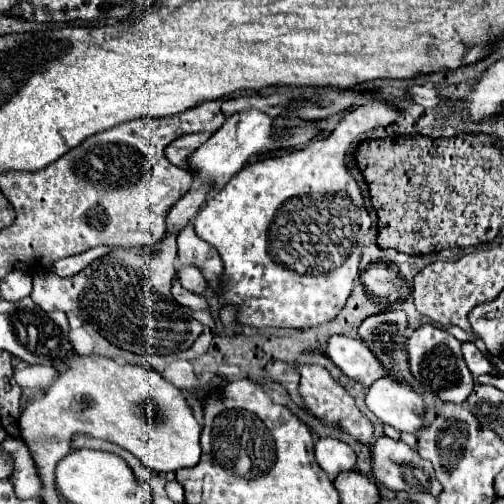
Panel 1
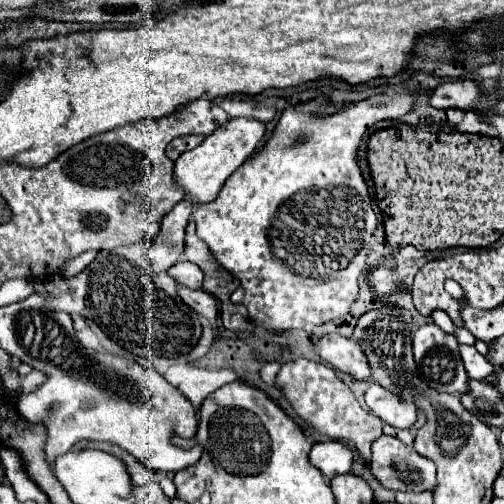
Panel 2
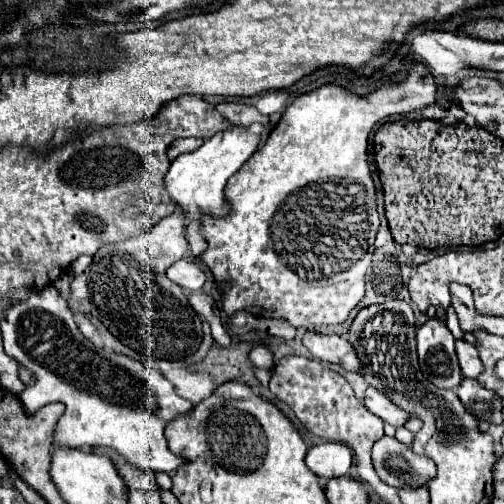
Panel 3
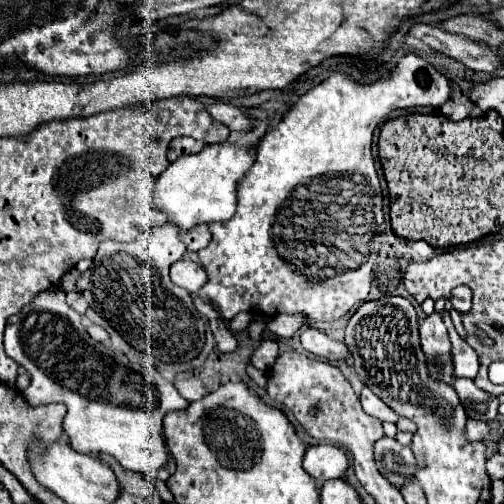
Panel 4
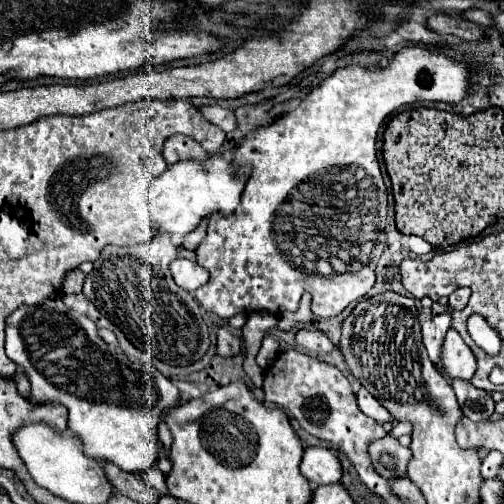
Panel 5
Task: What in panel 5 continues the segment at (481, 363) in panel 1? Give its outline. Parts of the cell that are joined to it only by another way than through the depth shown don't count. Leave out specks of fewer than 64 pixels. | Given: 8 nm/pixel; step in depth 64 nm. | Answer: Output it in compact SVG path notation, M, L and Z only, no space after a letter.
M456 330L446 334L440 350L440 370L446 378L470 380L476 370L476 358Z

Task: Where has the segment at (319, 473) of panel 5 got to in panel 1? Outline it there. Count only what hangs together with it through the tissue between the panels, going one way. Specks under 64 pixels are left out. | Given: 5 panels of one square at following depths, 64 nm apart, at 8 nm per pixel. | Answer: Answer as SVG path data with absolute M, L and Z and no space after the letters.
M320 438L314 448L316 460L320 468L330 476L336 478L340 472L348 472L356 464L354 450L336 438Z

